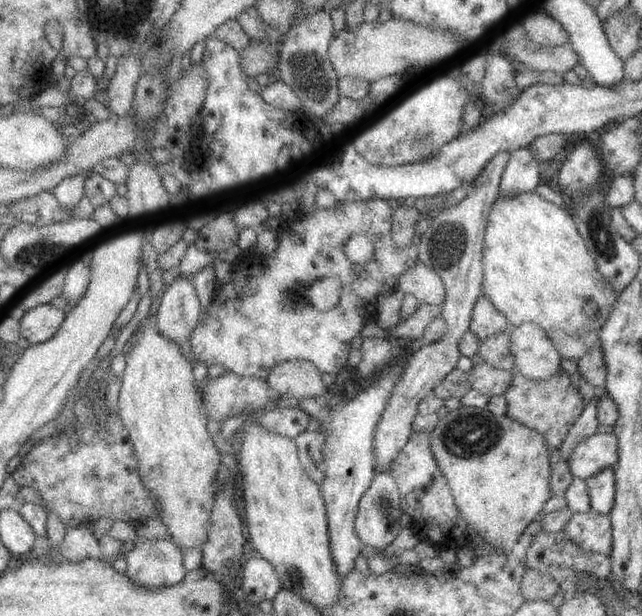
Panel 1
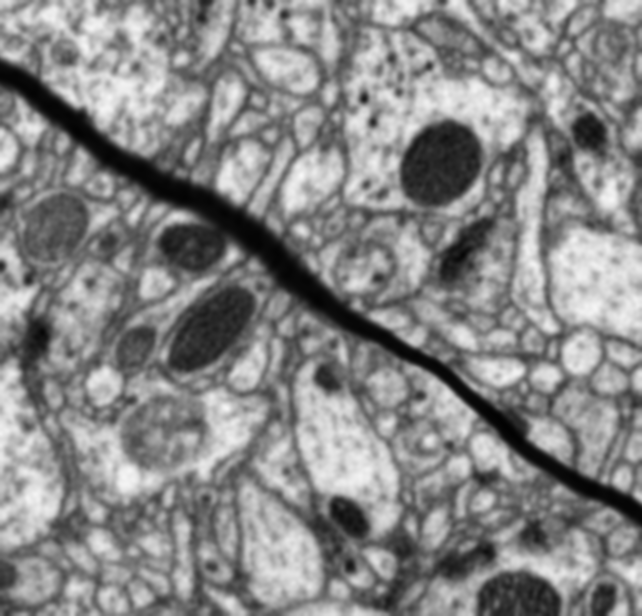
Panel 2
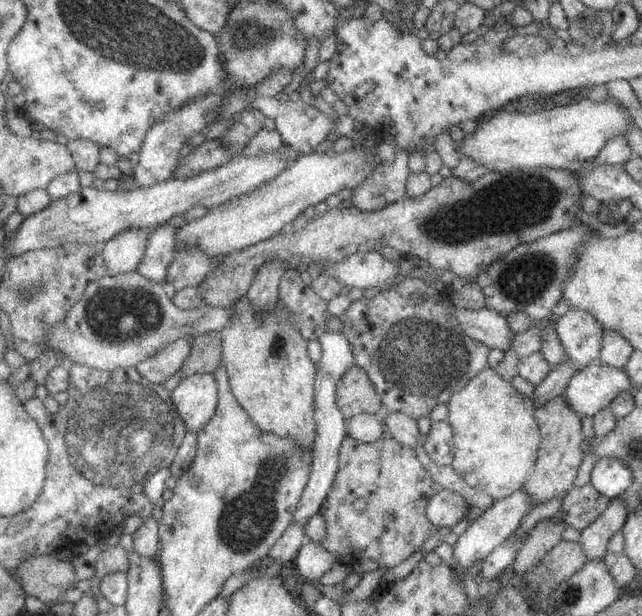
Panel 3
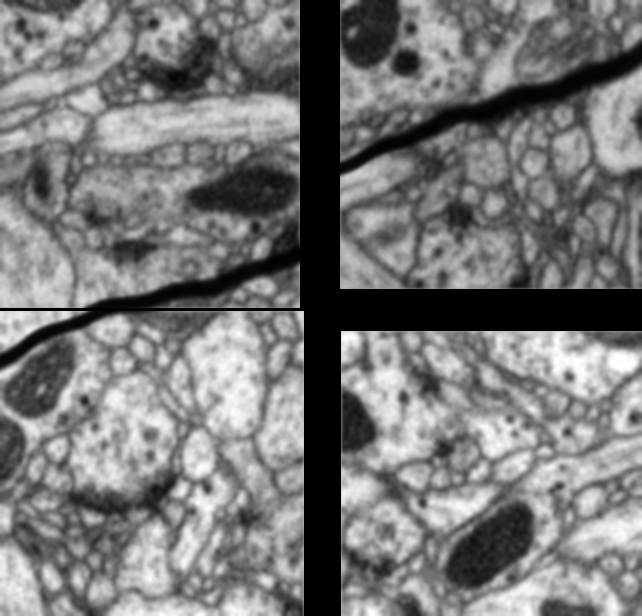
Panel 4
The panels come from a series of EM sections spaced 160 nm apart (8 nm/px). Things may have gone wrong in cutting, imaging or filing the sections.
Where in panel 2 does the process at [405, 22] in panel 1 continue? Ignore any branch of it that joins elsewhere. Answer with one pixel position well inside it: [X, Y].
[294, 69]

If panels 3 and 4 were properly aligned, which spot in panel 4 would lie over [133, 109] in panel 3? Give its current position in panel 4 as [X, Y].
[600, 382]

